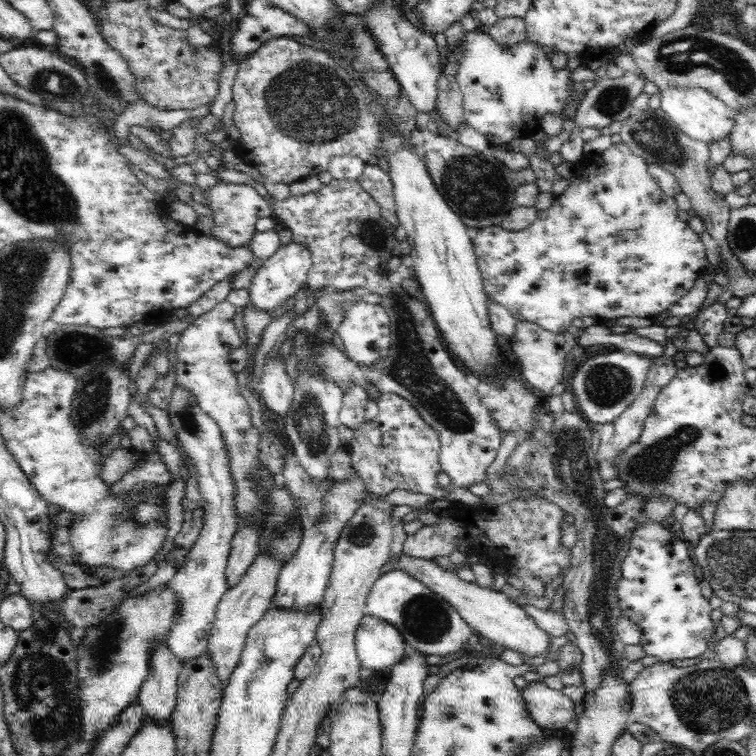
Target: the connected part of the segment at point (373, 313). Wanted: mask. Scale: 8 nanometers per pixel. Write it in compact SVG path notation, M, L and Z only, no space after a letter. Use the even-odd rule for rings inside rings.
M360 300L346 306L338 334L342 338L348 359L360 366L374 366L376 362L384 361L391 346L390 325L389 316L381 304L370 304Z

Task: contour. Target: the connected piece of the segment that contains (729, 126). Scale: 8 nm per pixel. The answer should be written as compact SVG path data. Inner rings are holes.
M666 87L666 90L660 92L660 101L662 111L692 140L700 140L709 145L714 141L730 138L734 130L736 112L705 88Z

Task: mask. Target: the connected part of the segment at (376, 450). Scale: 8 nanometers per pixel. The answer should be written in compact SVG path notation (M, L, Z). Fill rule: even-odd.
M382 393L377 406L377 416L356 426L345 448L350 454L354 470L366 481L368 492L390 494L402 489L424 493L432 500L443 499L444 491L436 481L436 474L441 471L440 439L436 430L424 422L408 400L398 394Z

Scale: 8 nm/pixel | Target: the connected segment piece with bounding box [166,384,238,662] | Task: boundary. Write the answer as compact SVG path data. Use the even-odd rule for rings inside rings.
M174 385L167 416L185 452L195 464L195 483L203 498L203 527L196 543L187 555L188 560L176 572L174 579L166 584L172 588L179 600L179 614L172 631L166 638L166 646L180 662L207 652L212 626L216 620L216 608L228 590L226 568L232 538L238 530L238 513L234 497L234 481L230 473L230 457L222 439L218 423L202 411L194 399L194 393L182 385Z

